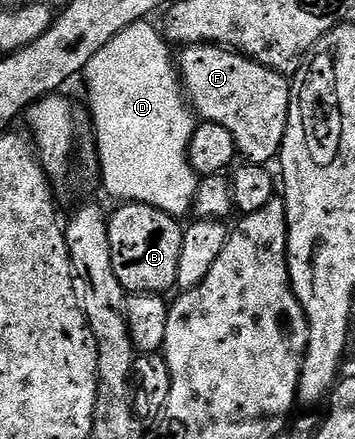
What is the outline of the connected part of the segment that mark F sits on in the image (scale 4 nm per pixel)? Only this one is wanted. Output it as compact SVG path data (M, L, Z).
M193 43L185 46L178 55L178 74L182 80L184 94L195 114L205 123L217 123L234 137L237 152L247 162L268 165L279 156L280 146L286 133L288 114L290 113L289 80L276 71L256 63L243 53L237 53L226 47L217 47L215 43Z

